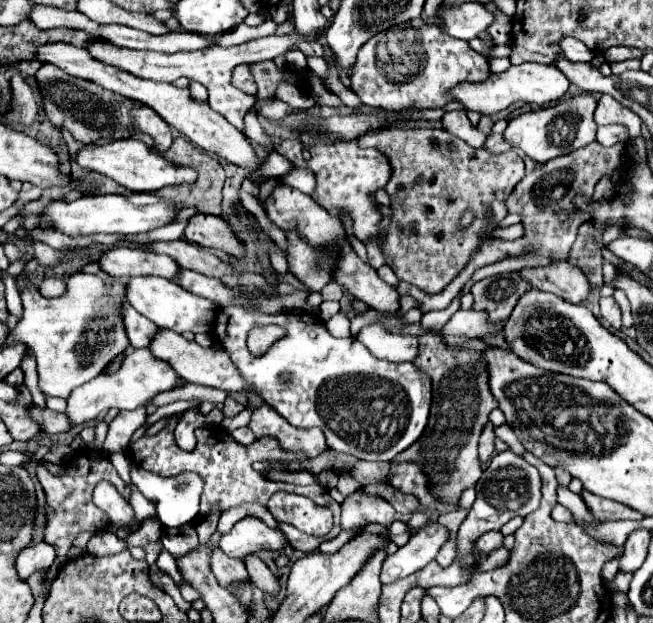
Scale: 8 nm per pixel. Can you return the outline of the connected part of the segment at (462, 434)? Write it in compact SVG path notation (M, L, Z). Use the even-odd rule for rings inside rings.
M422 335L418 339L416 367L432 377L432 411L424 437L412 445L412 449L400 453L396 461L416 461L432 481L432 491L444 501L458 501L460 493L480 479L478 461L478 437L488 421L492 409L498 407L490 385L488 367L482 361L480 351L472 349L448 349L442 335Z

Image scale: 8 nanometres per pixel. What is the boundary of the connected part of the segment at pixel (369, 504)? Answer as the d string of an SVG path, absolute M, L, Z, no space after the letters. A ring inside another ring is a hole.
M362 491L354 493L342 503L342 529L360 535L368 523L390 527L394 521L394 509L384 499L364 497Z

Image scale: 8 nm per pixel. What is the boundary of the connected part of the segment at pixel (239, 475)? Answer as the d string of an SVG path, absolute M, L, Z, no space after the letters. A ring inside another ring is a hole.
M173 416L170 422L154 437L140 437L132 447L130 447L130 457L134 463L138 463L140 467L162 475L162 477L176 477L182 471L192 471L192 473L200 473L200 479L204 481L204 491L202 491L202 517L206 515L206 511L210 509L210 505L220 503L222 509L228 509L232 505L240 505L246 501L260 501L266 503L274 493L278 491L286 491L286 493L296 493L296 495L306 495L308 499L312 499L316 505L328 507L334 513L334 531L330 531L330 539L336 537L340 533L340 505L330 497L330 493L326 489L322 489L320 485L306 485L306 487L296 487L296 485L288 485L288 483L272 483L266 481L262 477L262 473L256 473L252 469L252 463L258 459L268 459L272 463L272 469L282 469L282 465L278 465L276 461L292 461L292 459L300 459L304 461L302 453L284 453L284 449L280 449L280 445L276 445L276 441L264 437L260 441L254 441L252 445L244 447L238 445L232 435L228 431L222 431L220 427L202 427L196 429L196 437L198 437L198 445L194 451L182 451L176 441L174 441L174 427L178 423L180 417Z

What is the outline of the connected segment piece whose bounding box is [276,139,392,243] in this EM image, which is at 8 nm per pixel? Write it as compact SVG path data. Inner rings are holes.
M284 139L278 149L282 157L286 157L294 169L308 169L316 177L316 189L312 193L312 199L320 203L330 215L340 217L340 213L346 213L352 219L352 231L354 237L362 243L368 243L376 237L380 237L380 221L382 213L378 211L378 203L374 201L374 193L378 189L384 189L386 183L392 177L392 165L388 157L378 149L362 149L356 141L344 145L340 143L316 143L316 145L304 145L298 139ZM302 151L310 153L310 159L302 157Z

